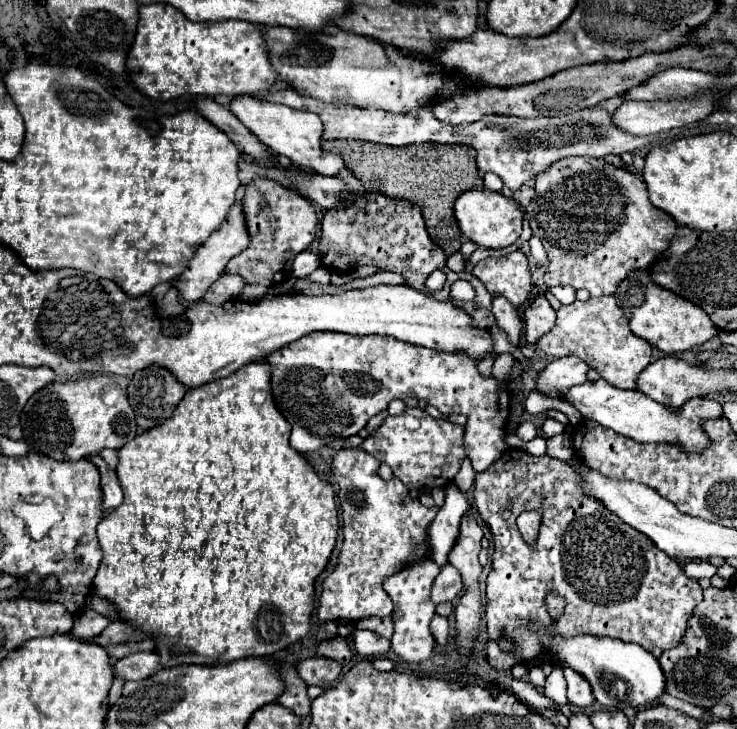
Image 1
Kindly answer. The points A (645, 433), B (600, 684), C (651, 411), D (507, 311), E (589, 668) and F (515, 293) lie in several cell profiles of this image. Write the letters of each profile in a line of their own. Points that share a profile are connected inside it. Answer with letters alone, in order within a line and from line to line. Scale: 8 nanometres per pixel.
A C
B E
D
F

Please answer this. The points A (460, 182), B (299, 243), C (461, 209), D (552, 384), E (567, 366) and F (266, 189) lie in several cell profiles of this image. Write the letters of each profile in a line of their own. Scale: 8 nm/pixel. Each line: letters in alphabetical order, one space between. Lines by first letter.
A
B F
C
D E

